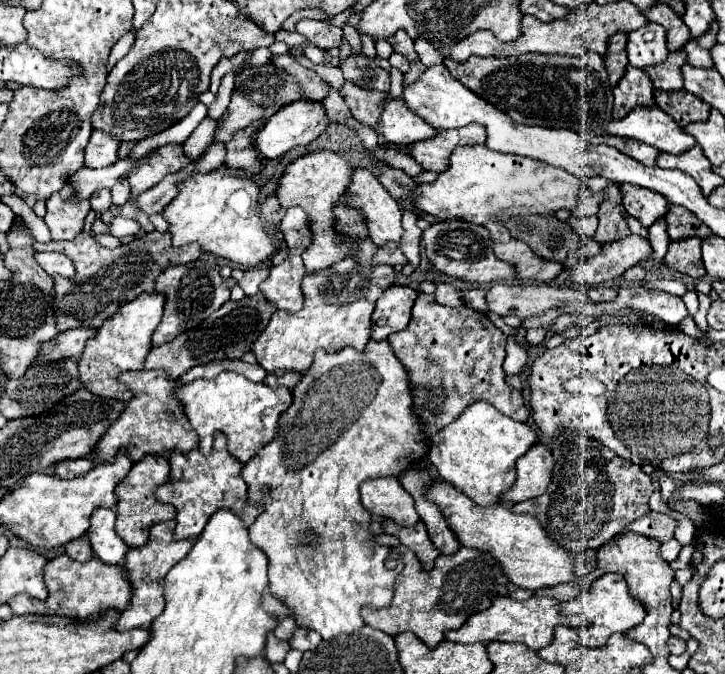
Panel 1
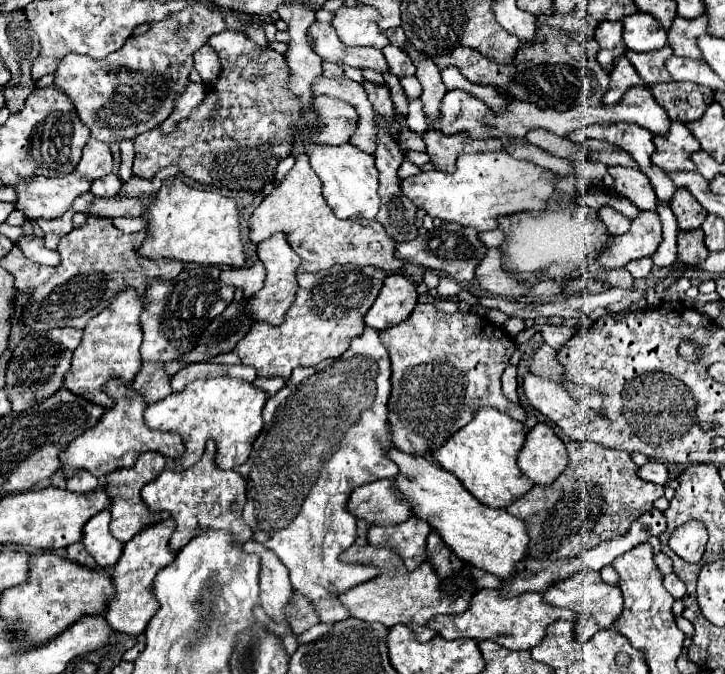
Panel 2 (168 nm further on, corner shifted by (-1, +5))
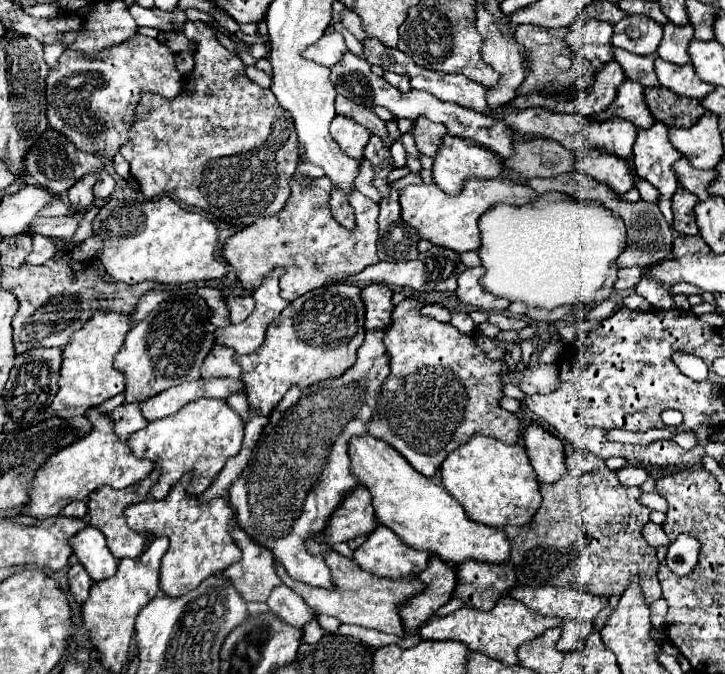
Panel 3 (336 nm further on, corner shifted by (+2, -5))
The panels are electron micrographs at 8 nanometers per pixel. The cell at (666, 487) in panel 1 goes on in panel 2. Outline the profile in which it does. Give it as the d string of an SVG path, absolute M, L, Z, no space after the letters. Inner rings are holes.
M649 461L649 463L641 465L641 467L639 467L639 473L641 473L641 479L651 481L651 483L667 485L667 481L669 481L667 467L665 467L663 463L657 463L657 461Z

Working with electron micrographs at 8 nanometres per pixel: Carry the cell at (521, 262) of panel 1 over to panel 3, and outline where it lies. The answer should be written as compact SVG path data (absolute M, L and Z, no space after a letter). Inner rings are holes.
M474 267L474 269L466 269L460 277L458 277L458 289L456 295L460 297L460 301L474 305L482 311L500 311L504 313L508 309L506 299L494 297L490 295L482 285L480 285L480 277L484 275L484 267Z

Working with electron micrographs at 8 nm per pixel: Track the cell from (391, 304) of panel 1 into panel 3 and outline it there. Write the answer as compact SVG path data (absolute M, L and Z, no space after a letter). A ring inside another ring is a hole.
M368 285L362 289L366 303L366 329L386 329L392 319L394 291L388 285Z

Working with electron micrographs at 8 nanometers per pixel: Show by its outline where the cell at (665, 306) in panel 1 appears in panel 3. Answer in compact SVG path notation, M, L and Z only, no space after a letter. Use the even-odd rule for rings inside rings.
M490 313L488 321L496 323L500 329L514 329L514 331L524 329L524 321L522 319L516 319L516 317L510 317L510 315L504 315L504 313Z

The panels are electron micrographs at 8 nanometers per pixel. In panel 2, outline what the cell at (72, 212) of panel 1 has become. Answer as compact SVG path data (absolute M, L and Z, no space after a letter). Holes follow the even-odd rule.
M69 209L65 215L61 215L59 219L51 219L51 221L45 221L45 219L39 219L37 225L41 227L41 231L45 233L45 247L47 249L55 249L59 245L59 241L73 229L73 223L71 223L71 217L73 217L73 209Z

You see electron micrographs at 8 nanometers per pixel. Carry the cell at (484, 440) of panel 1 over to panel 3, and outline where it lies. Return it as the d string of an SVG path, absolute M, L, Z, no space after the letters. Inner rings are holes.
M472 435L468 443L454 449L440 467L442 485L462 503L472 521L482 521L502 529L504 525L526 525L540 507L538 481L528 461L528 453L520 445L502 443L496 437Z

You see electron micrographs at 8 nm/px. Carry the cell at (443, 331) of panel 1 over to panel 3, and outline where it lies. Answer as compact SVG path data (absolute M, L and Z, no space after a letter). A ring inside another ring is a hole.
M406 299L392 313L392 325L384 335L392 371L382 385L380 409L368 423L368 433L392 445L416 471L432 477L444 457L474 433L516 443L522 425L514 413L500 407L506 361L490 359L472 335L420 315L420 307L418 299Z

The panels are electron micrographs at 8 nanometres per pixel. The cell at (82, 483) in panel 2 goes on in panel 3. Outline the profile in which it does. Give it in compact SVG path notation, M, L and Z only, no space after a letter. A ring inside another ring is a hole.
M72 501L62 509L62 515L70 515L70 517L86 517L88 515L88 501Z

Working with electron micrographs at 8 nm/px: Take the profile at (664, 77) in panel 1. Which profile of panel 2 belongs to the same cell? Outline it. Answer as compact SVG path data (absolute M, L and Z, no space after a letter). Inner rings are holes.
M669 45L657 49L657 53L629 53L629 49L625 51L625 57L633 63L635 71L647 85L671 81L671 75L665 69L665 59L669 55L673 55L673 49Z

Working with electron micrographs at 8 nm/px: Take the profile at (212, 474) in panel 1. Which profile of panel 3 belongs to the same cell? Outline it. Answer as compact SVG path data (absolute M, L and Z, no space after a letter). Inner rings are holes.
M186 475L182 481L174 485L168 497L154 501L146 499L126 507L126 521L128 527L134 531L152 531L156 537L166 535L170 539L170 547L162 557L160 569L160 589L166 595L184 595L186 591L198 587L204 577L224 571L228 565L240 559L240 549L230 537L234 527L234 511L226 497L214 497L210 501L200 501L198 497L188 495L186 483L190 477Z

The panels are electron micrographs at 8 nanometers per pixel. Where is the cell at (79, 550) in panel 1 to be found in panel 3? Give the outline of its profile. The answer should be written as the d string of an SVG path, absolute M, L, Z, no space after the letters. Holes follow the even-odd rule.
M74 561L68 571L68 585L70 585L70 593L74 595L74 599L78 603L84 603L88 599L88 591L92 587L92 583L94 581L88 575L88 571L78 561Z

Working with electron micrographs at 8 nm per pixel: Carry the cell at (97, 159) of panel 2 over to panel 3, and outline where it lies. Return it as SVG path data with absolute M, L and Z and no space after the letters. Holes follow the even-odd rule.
M92 171L88 175L84 175L80 181L76 181L70 189L68 189L68 197L70 197L70 203L72 203L72 213L78 213L78 211L84 211L90 207L90 203L94 201L92 197L92 187L94 183L98 181L98 171Z

